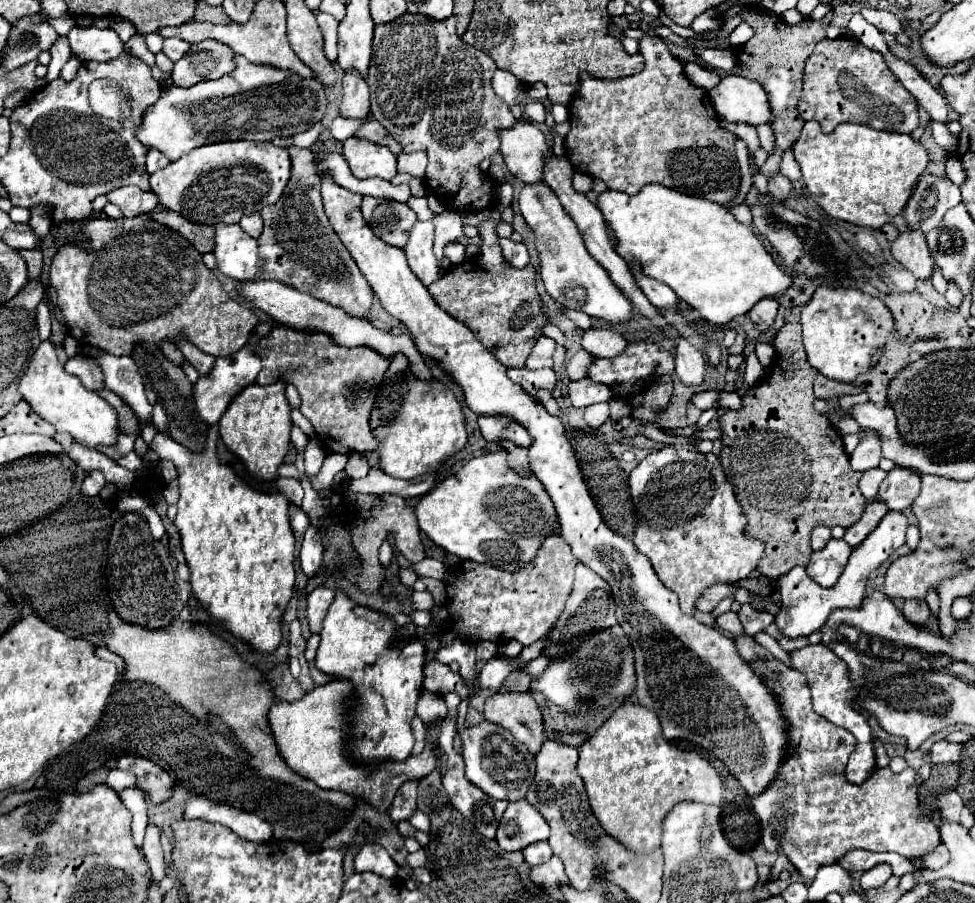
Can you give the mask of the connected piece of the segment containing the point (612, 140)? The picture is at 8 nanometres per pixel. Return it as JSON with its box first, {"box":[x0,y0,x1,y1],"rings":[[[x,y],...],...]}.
{"box":[565,29,741,204],"rings":[[[653,29],[639,39],[639,52],[645,58],[645,68],[635,76],[619,80],[597,80],[587,74],[581,76],[579,92],[569,106],[571,132],[565,138],[569,162],[577,172],[603,180],[609,190],[637,194],[647,184],[663,184],[689,196],[727,204],[735,196],[741,180],[735,158],[737,136],[727,130],[719,134],[719,120],[707,90],[693,86],[685,78],[681,68],[683,65],[669,52],[665,40],[659,38]]]}

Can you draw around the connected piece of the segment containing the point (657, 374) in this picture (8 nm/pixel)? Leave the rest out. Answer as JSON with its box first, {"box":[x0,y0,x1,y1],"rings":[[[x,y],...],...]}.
{"box":[587,340,675,400],"rings":[[[641,340],[641,342],[629,342],[627,348],[615,358],[595,358],[591,362],[591,366],[587,368],[587,378],[591,378],[593,382],[603,382],[603,384],[611,386],[613,398],[629,400],[633,394],[639,392],[635,388],[635,384],[639,380],[649,380],[649,384],[651,384],[657,378],[661,378],[663,374],[673,374],[673,366],[675,366],[675,360],[669,350],[663,350],[657,344]]]}

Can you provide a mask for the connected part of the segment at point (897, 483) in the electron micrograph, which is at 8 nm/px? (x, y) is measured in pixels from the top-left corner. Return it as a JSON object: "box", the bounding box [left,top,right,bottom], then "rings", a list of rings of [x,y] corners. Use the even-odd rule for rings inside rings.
{"box":[875,470,921,510],"rings":[[[891,470],[881,482],[875,500],[887,504],[889,510],[905,510],[921,492],[921,478],[909,470]]]}

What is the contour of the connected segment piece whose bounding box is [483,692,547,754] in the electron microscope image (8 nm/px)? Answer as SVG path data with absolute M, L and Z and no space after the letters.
M497 692L485 702L483 716L485 720L511 730L515 740L523 742L531 754L537 754L547 740L543 714L533 696L527 692Z

